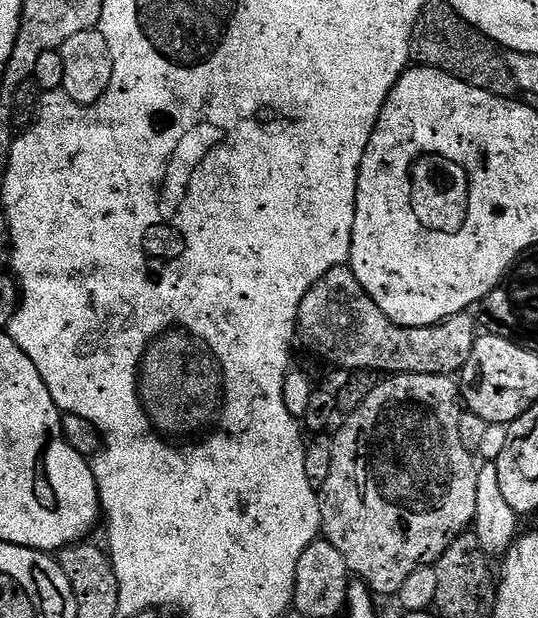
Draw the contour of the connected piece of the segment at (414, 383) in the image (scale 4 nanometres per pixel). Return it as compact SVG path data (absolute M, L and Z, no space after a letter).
M393 374L377 381L374 392L366 396L366 400L343 419L344 427L335 431L332 438L334 448L334 461L330 463L330 476L326 476L326 484L322 487L320 498L320 524L323 537L338 552L342 552L342 560L346 560L349 575L355 576L359 581L365 582L373 595L380 594L399 595L402 584L406 584L414 572L423 566L435 567L436 561L454 544L454 540L465 533L476 521L478 508L478 469L477 459L466 448L462 448L462 440L458 437L458 420L462 413L462 395L459 385L446 374Z

